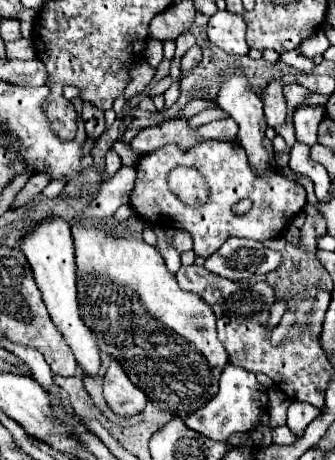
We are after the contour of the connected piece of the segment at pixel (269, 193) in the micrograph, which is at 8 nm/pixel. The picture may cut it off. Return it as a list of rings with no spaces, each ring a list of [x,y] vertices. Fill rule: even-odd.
[[[200,141],[188,151],[182,151],[178,143],[168,143],[152,153],[146,153],[136,163],[136,185],[130,195],[130,207],[136,215],[162,229],[182,229],[188,231],[194,239],[194,253],[200,257],[214,255],[228,237],[246,237],[246,239],[276,239],[280,237],[290,221],[302,211],[306,205],[306,191],[296,181],[286,179],[280,171],[270,171],[266,175],[256,175],[248,163],[248,155],[238,143],[226,141]],[[174,167],[196,167],[210,189],[208,201],[200,207],[186,205],[180,201],[168,187],[168,173]],[[250,199],[252,209],[236,217],[230,207],[240,201]]]

